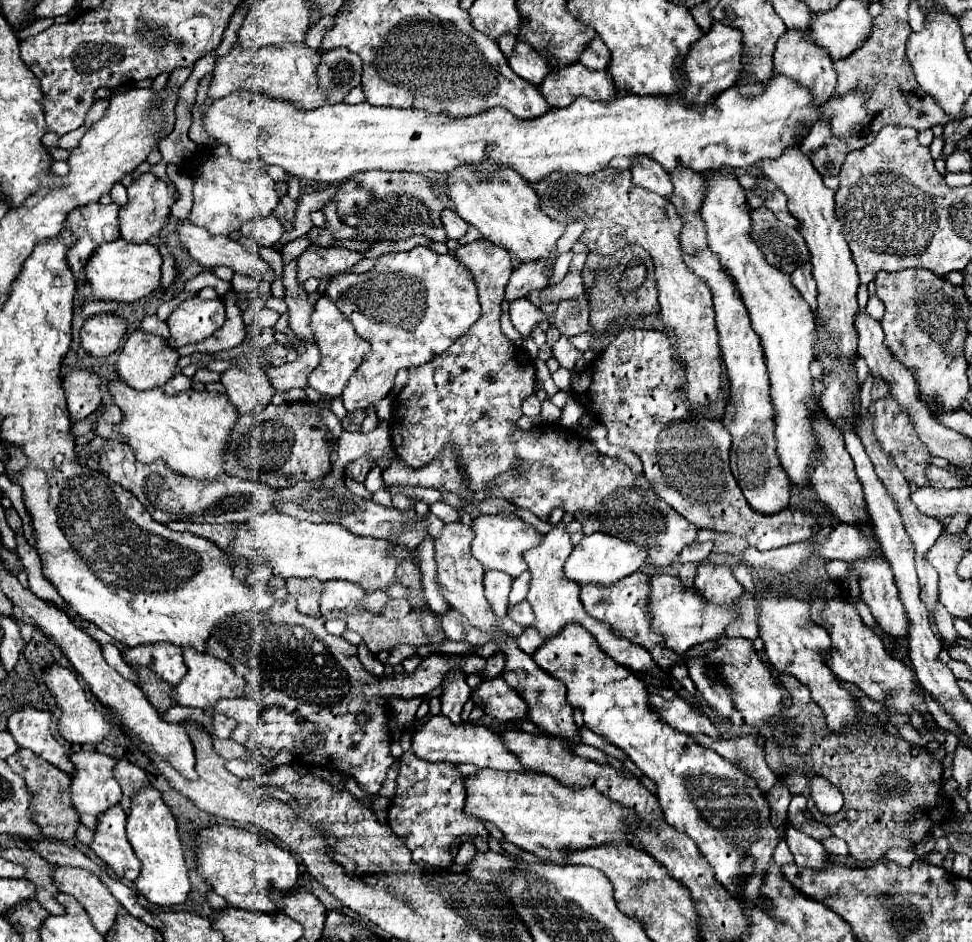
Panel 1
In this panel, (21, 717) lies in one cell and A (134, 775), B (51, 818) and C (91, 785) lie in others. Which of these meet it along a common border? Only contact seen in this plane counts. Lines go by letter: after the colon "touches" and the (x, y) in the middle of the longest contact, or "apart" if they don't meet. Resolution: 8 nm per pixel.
A: apart
B: touches (46, 760)
C: touches (72, 764)

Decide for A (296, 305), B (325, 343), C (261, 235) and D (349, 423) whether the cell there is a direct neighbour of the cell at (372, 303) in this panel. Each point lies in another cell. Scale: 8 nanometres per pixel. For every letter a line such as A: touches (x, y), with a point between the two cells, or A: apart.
A: apart
B: touches (356, 332)
C: apart
D: touches (356, 410)

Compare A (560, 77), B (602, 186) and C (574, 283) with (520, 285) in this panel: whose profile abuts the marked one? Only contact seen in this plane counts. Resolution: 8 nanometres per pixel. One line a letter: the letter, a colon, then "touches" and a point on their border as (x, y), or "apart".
A: apart
B: apart
C: touches (537, 289)

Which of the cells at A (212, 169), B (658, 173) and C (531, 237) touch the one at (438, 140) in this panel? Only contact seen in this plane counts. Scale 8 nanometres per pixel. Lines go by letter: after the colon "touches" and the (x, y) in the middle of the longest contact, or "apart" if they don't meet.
A: touches (240, 159)
B: touches (652, 160)
C: touches (490, 171)

